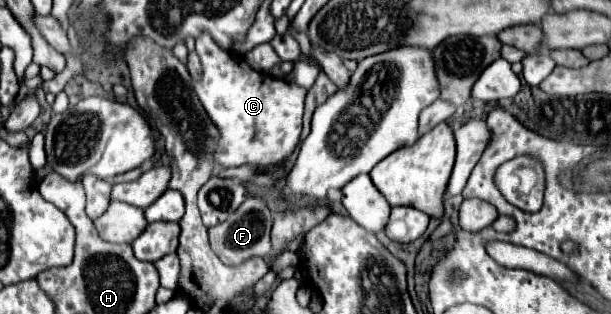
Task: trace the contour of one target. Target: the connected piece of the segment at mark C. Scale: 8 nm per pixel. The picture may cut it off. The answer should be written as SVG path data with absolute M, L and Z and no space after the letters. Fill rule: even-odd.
M201 33L195 45L203 65L203 75L195 83L195 93L219 131L217 149L213 151L215 165L271 165L291 155L301 139L303 101L307 91L295 83L257 73L241 55L235 57L235 53L221 49L209 33Z

